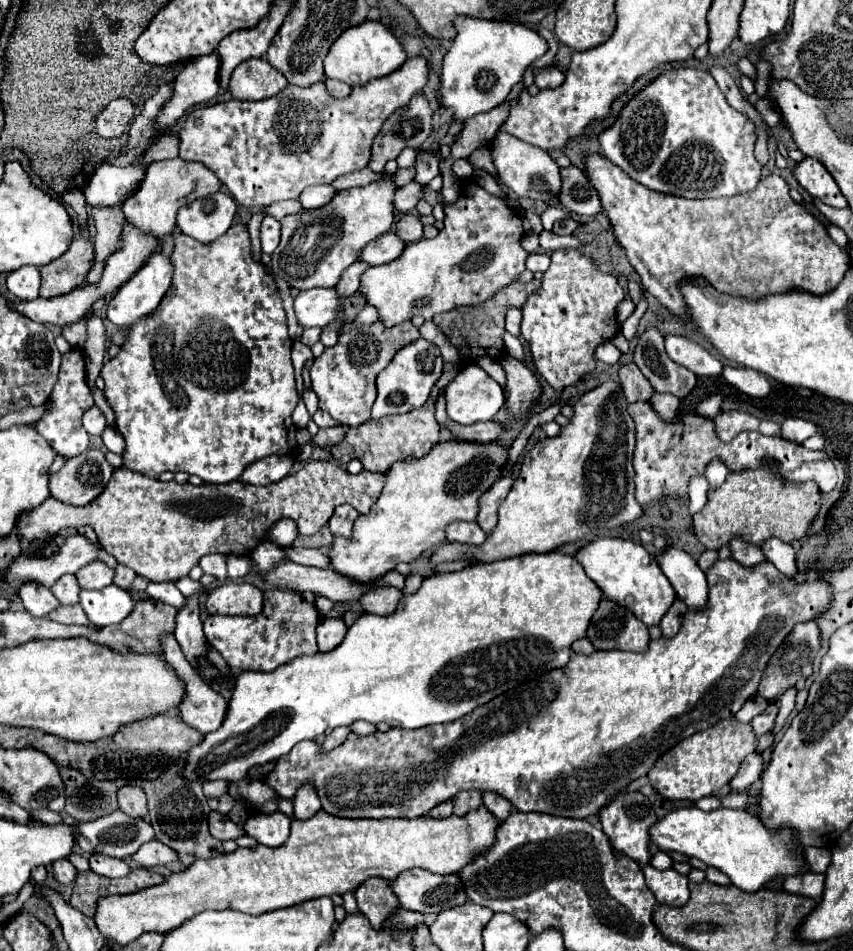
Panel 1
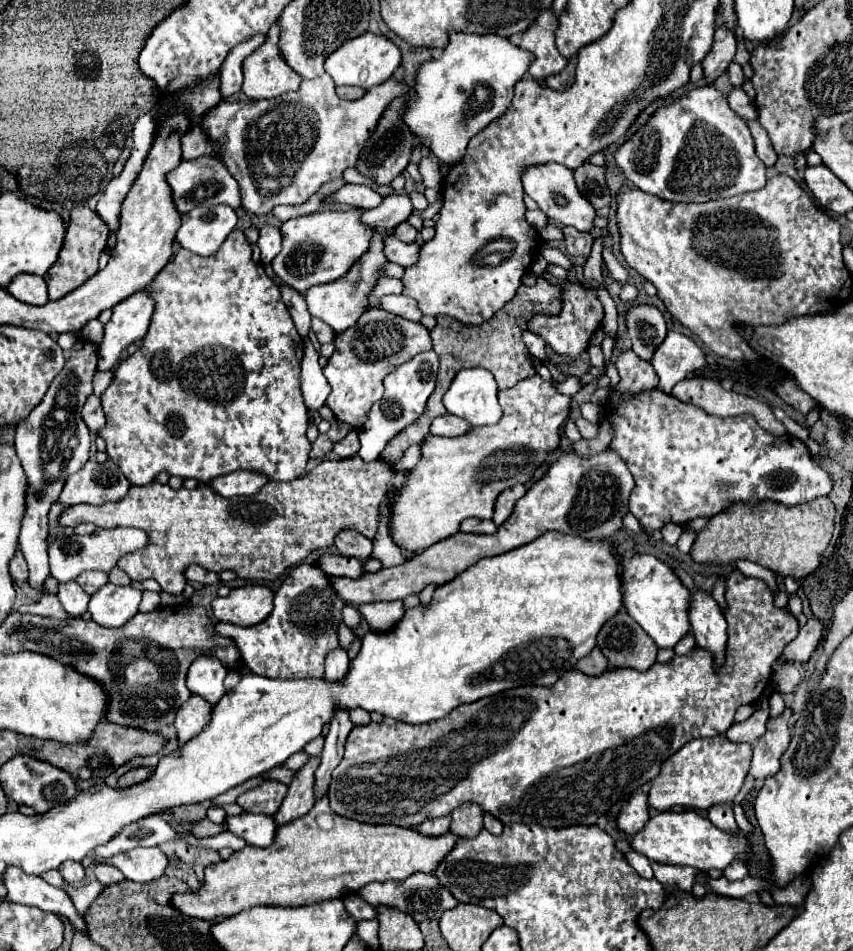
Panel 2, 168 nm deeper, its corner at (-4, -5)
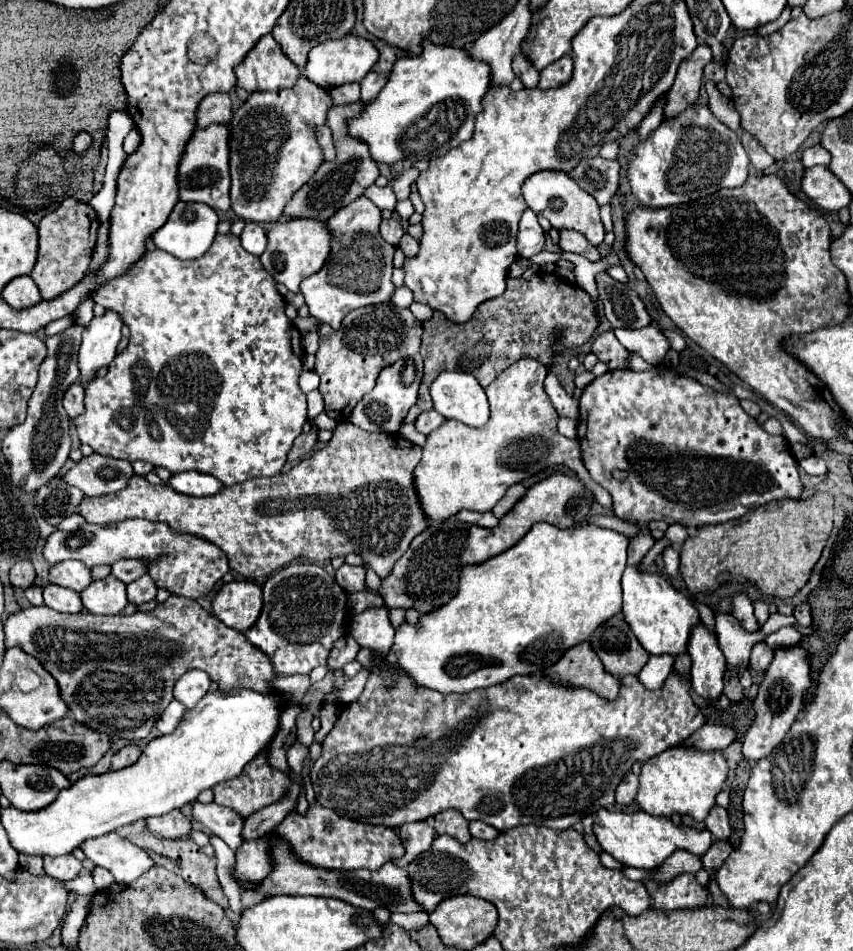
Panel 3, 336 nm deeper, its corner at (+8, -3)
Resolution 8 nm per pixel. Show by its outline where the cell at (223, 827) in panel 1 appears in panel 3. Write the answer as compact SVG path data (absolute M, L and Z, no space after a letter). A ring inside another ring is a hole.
M177 809L169 811L161 817L145 819L145 825L151 833L163 837L163 839L181 839L191 833L191 821Z

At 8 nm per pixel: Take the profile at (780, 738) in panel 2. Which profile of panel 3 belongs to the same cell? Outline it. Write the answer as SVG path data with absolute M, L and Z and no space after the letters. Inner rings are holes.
M801 645L793 647L777 647L773 653L771 665L763 673L763 681L759 685L757 697L753 701L755 709L755 721L747 735L743 737L743 755L745 759L759 761L767 757L787 735L789 727L795 723L799 711L803 711L805 693L811 687L811 665L809 665L809 653Z

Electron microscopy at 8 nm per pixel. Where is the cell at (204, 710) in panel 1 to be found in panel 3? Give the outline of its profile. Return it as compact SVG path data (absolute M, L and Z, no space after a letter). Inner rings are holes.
M171 701L169 703L169 707L163 711L163 715L159 717L159 721L155 723L155 727L159 729L159 733L163 733L163 735L167 735L167 733L173 733L175 731L175 727L179 725L179 721L181 721L181 717L183 717L183 713L185 713L185 705L181 705L179 701Z

